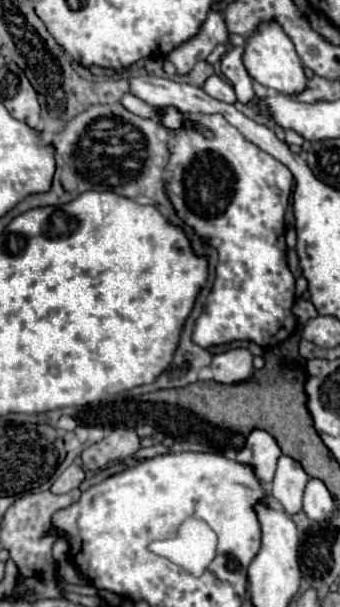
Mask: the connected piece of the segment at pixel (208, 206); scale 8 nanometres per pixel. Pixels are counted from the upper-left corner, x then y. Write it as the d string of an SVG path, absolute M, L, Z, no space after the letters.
M187 113L187 117L201 121L205 127L209 127L213 131L213 137L205 139L201 133L187 129L167 131L173 139L171 159L167 165L173 171L173 181L167 183L165 189L177 215L199 235L207 237L219 251L213 291L207 297L205 313L201 313L195 323L193 341L201 347L231 343L237 339L255 341L261 347L277 345L297 329L297 321L291 315L291 305L295 299L295 279L287 267L287 247L283 233L283 217L291 195L293 175L281 161L275 161L257 145L251 145L251 141L247 141L221 115Z

